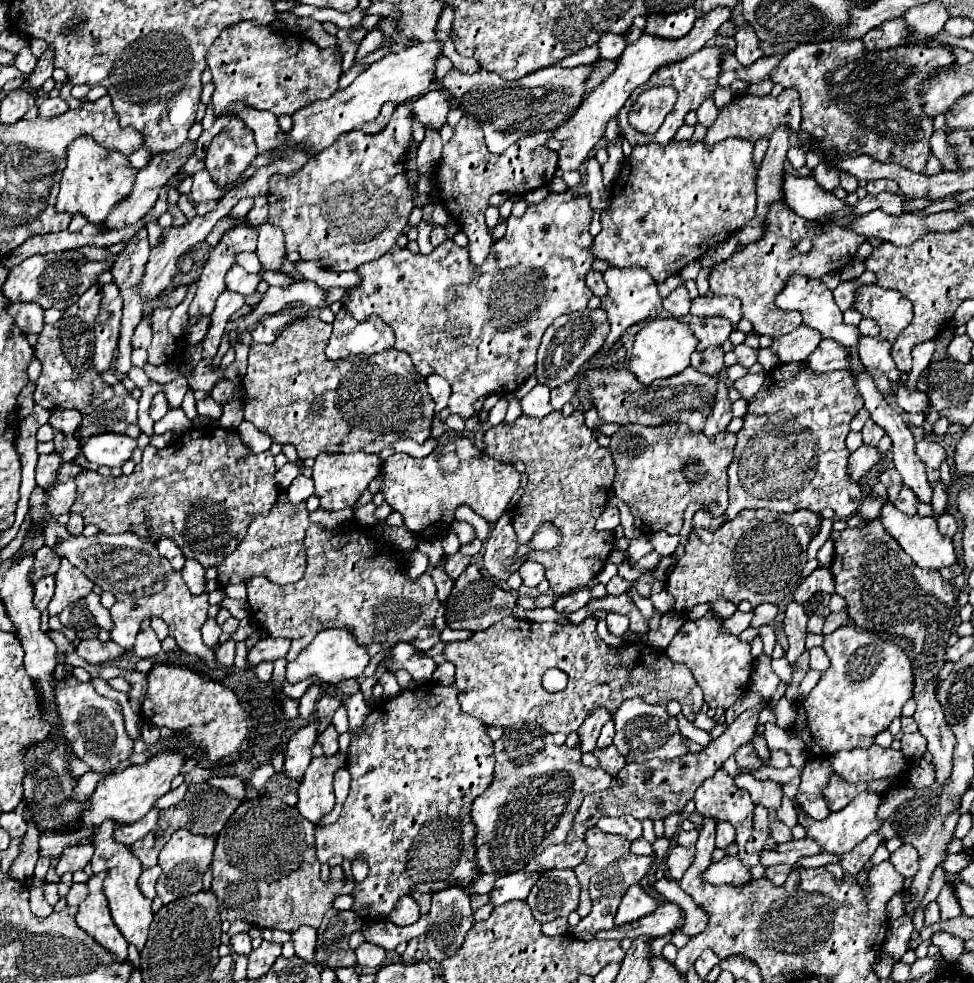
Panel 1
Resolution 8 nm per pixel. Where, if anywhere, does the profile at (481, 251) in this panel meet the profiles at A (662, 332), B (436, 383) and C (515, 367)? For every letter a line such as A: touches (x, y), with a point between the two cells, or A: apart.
A: apart
B: apart
C: touches (482, 262)

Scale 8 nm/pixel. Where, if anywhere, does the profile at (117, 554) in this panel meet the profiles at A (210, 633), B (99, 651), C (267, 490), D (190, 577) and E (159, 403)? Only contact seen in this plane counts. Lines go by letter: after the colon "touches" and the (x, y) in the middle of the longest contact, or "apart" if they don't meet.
A: touches (201, 637)
B: touches (118, 644)
C: touches (127, 531)
D: touches (188, 586)
E: apart

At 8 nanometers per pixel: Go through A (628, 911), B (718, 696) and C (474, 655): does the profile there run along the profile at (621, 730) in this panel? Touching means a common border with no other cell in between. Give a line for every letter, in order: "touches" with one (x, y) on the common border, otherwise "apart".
A: apart
B: apart
C: touches (641, 700)

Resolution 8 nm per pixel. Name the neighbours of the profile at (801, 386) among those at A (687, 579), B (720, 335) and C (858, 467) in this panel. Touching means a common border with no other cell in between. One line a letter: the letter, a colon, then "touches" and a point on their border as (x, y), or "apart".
A: touches (772, 511)
B: apart
C: touches (848, 472)

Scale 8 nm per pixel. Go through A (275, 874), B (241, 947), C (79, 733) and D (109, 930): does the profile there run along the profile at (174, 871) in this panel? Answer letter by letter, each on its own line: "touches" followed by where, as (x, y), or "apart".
A: touches (213, 850)
B: apart
C: apart
D: apart

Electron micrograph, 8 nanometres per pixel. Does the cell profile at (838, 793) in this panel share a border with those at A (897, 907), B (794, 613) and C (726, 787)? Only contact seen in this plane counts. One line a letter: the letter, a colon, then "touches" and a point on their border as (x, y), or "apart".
A: apart
B: apart
C: apart

